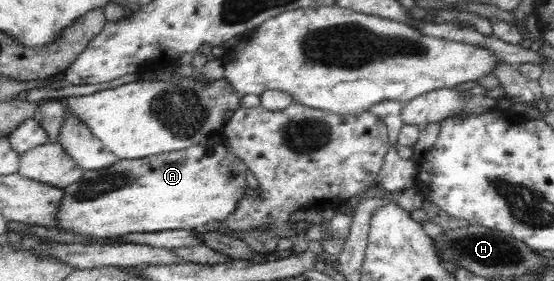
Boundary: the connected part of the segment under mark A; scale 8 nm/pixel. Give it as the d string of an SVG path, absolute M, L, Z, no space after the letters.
M222 134L212 135L206 143L202 143L202 145L192 145L192 147L180 149L180 151L159 153L154 156L134 160L119 160L110 165L110 167L104 169L85 171L78 181L63 188L63 196L58 213L56 214L58 226L66 232L89 235L89 237L117 237L125 235L126 233L152 233L170 230L202 230L210 221L226 221L226 219L230 217L230 213L234 211L241 197L246 193L244 186L247 185L247 171L247 165L230 151Z

